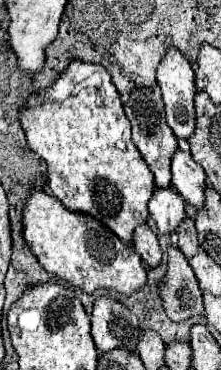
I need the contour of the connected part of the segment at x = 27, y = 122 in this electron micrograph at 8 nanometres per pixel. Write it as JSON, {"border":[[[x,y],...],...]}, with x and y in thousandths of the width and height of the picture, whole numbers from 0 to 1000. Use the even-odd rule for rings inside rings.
{"border":[[[326,168],[308,189],[217,243],[136,259],[118,297],[90,308],[100,346],[136,405],[181,416],[217,443],[217,508],[317,568],[380,573],[480,616],[498,616],[552,654],[597,659],[597,632],[624,611],[670,600],[670,546],[697,524],[697,476],[643,432],[624,400],[588,378],[588,330],[561,308],[543,254],[516,238],[498,200],[443,173]]]}

